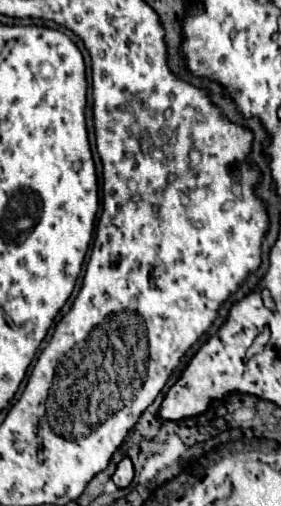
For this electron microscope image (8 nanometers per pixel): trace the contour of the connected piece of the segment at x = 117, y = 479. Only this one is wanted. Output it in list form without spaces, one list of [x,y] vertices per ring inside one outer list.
[[[126,457],[126,459],[122,459],[122,461],[118,463],[118,469],[116,469],[112,481],[116,483],[116,487],[124,489],[124,487],[130,485],[132,477],[134,477],[134,467],[132,467],[132,461]]]

